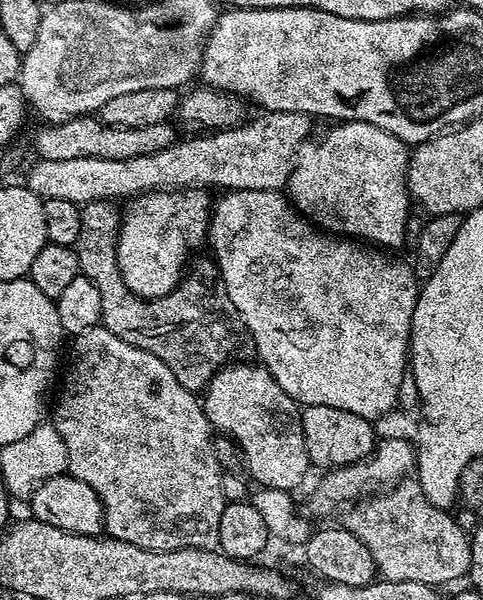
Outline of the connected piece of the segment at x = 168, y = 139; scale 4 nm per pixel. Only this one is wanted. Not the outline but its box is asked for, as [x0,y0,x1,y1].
[34,115,179,160]

